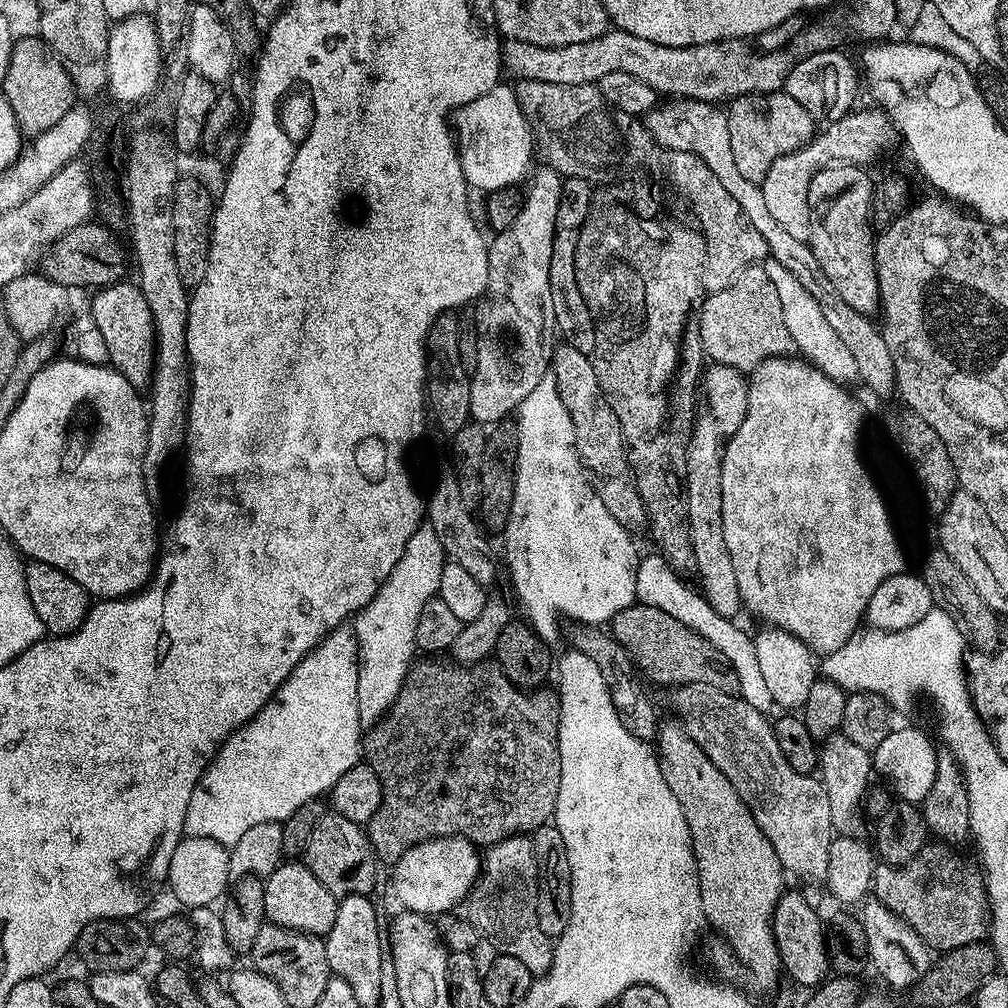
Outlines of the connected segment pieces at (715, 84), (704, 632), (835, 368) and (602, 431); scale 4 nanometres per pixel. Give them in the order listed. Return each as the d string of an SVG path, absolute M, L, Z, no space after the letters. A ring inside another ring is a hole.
M809 23L792 39L790 50L779 52L762 52L748 49L743 40L719 40L713 44L702 46L658 46L658 42L646 42L646 38L634 38L634 34L626 34L619 30L603 32L590 42L574 42L574 46L534 46L530 42L508 40L502 48L502 64L505 69L513 72L513 77L534 82L554 82L562 86L578 86L579 84L596 84L606 74L634 74L646 86L664 98L691 98L709 102L728 102L737 96L748 96L751 92L778 92L783 89L790 70L798 58L803 58L815 52L826 52L837 47L836 28L832 24Z
M658 552L644 555L637 561L635 572L635 594L639 603L648 606L655 606L663 610L670 617L678 619L688 629L694 630L700 637L706 638L712 646L726 657L727 662L734 669L736 683L741 699L762 713L769 713L773 709L773 694L766 686L766 678L763 677L759 667L758 654L755 639L749 636L729 617L724 617L712 606L708 600L697 592L697 589L690 588L681 578L679 573L673 571L668 560Z
M775 262L763 265L766 274L770 274L770 282L774 282L774 290L778 290L778 302L782 302L782 318L786 318L786 330L790 330L790 338L796 344L796 352L818 370L822 370L824 376L845 386L851 385L851 380L858 377L858 366L854 366L854 354L846 350L846 345L834 334L830 322L822 315L822 308L818 302L808 293L806 286L786 270L786 266Z
M559 343L553 349L550 372L558 386L559 397L574 424L580 460L606 510L610 510L610 514L614 514L614 518L618 518L618 522L624 528L643 529L648 523L648 515L644 509L642 494L638 494L636 479L628 461L628 447L624 444L622 426L614 410L610 410L610 402L606 402L602 386L598 386L591 357L584 356L581 351L566 343Z

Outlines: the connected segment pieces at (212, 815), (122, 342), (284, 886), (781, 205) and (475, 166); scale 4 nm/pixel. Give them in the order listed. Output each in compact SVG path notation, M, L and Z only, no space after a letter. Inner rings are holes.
M352 626L328 633L307 652L280 684L280 689L253 720L240 725L216 750L216 756L202 774L190 806L186 806L185 836L210 838L231 846L252 826L262 822L283 822L306 802L331 793L334 782L362 760L362 729L358 714L359 644Z
M128 283L107 285L93 295L96 297L92 300L91 323L100 331L102 339L106 342L108 364L120 371L137 390L144 390L149 387L152 371L156 365L156 335L154 334L154 322L150 314L150 306L146 306L146 298L142 294L142 290L135 283Z
M282 862L264 880L264 914L267 923L306 935L327 936L334 926L337 897L332 895L304 862Z
M872 106L865 112L853 110L842 118L832 120L829 125L825 132L824 129L817 131L806 146L790 154L782 154L776 159L770 170L766 170L764 181L759 185L762 199L765 200L770 215L774 217L774 222L778 222L778 226L782 226L793 238L802 241L807 241L810 230L808 191L814 174L837 162L869 166L868 164L874 163L895 140L896 143L898 140L898 133L892 125L891 118Z
M495 84L486 94L466 102L454 113L454 135L460 150L462 174L473 188L485 188L485 193L511 189L529 175L534 161L532 128L516 97L515 87Z

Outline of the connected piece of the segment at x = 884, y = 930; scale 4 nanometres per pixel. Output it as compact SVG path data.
M875 898L863 901L859 909L858 919L860 925L866 930L866 942L868 943L868 959L871 967L876 967L876 972L892 988L915 989L920 980L932 969L934 963L933 949L922 939L909 924L894 910L882 906L882 902Z

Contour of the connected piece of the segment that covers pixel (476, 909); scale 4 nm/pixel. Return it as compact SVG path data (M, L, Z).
M521 834L519 836L507 836L505 840L500 840L494 845L491 845L483 853L482 856L482 875L476 881L471 892L468 894L467 900L462 905L462 912L469 923L472 924L474 930L480 938L489 940L490 943L496 947L495 951L501 956L513 956L518 958L518 962L523 962L526 965L526 970L530 970L533 974L544 974L552 964L552 949L554 947L553 941L545 932L538 926L538 914L536 913L536 895L538 894L538 862L534 858L534 850L532 849L531 839L527 835Z

